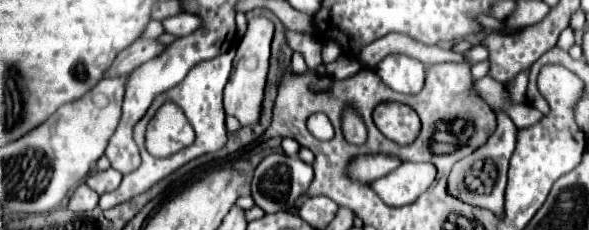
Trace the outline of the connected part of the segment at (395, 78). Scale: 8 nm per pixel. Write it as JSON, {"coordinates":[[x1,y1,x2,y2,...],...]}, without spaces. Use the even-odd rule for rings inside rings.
{"coordinates":[[401,54,383,58,377,64,377,76,387,88,399,94,419,94,425,86,425,66]]}

